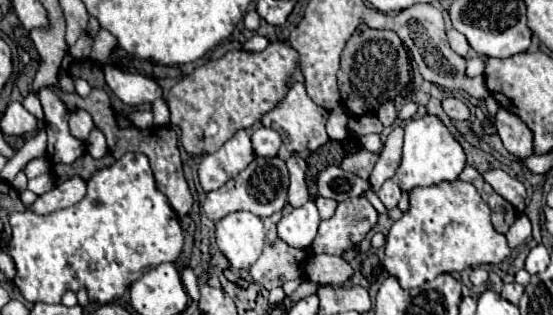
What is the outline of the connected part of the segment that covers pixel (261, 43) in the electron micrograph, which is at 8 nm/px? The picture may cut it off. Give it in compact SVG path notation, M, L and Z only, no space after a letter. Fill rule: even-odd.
M255 34L253 38L249 38L249 40L243 44L243 48L245 48L245 50L249 50L249 52L261 52L261 50L265 50L265 48L267 48L267 44L269 44L269 40L267 40L265 36Z

